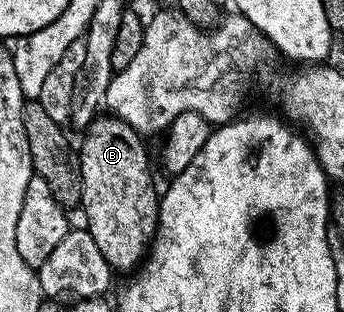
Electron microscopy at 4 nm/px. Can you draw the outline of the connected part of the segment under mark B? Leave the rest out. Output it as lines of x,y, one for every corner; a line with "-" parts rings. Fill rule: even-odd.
97,116
84,131
85,142
78,151
82,168
82,211
86,228
94,236
94,244
102,256
106,256
113,271
132,272
144,261
152,238
156,235
156,224
160,220
160,198
156,186
152,183
152,170
148,167
148,150
143,146
141,135
121,118

